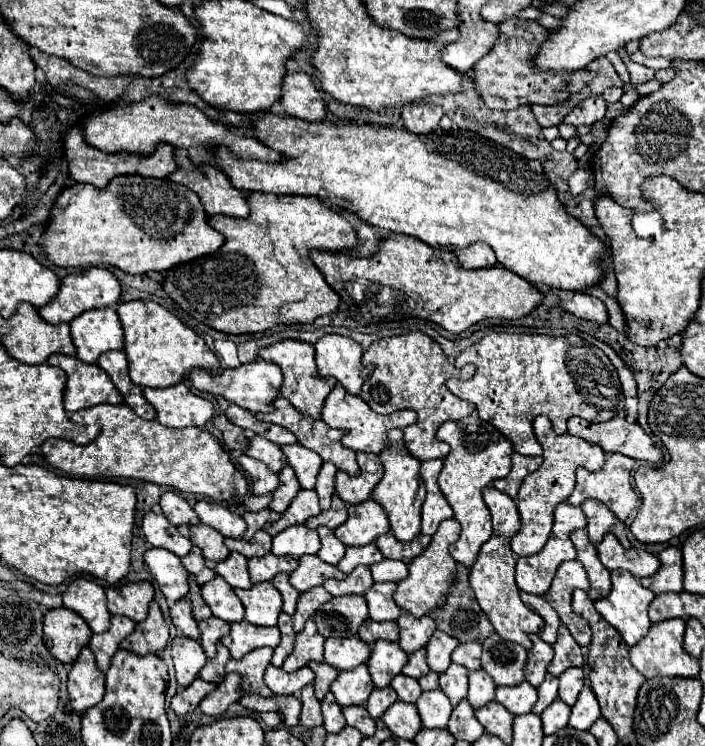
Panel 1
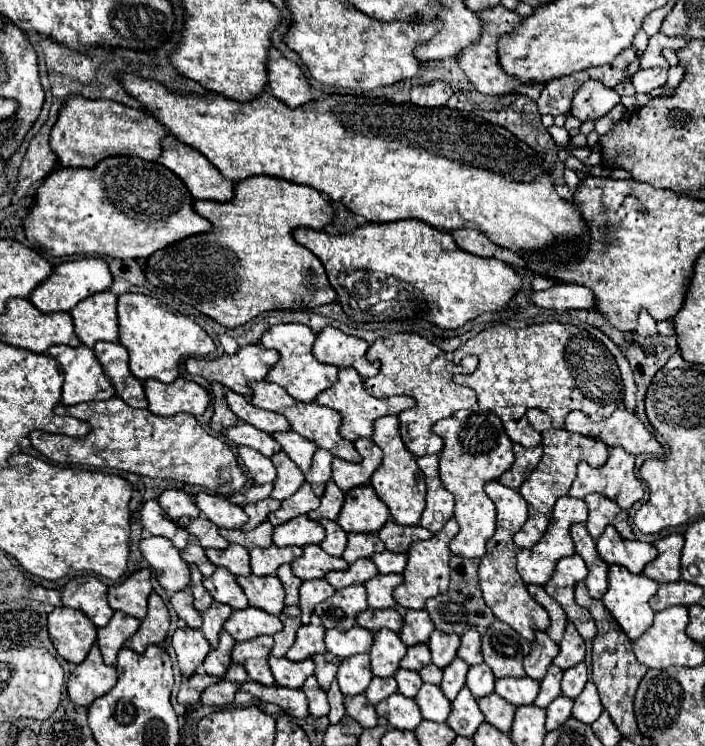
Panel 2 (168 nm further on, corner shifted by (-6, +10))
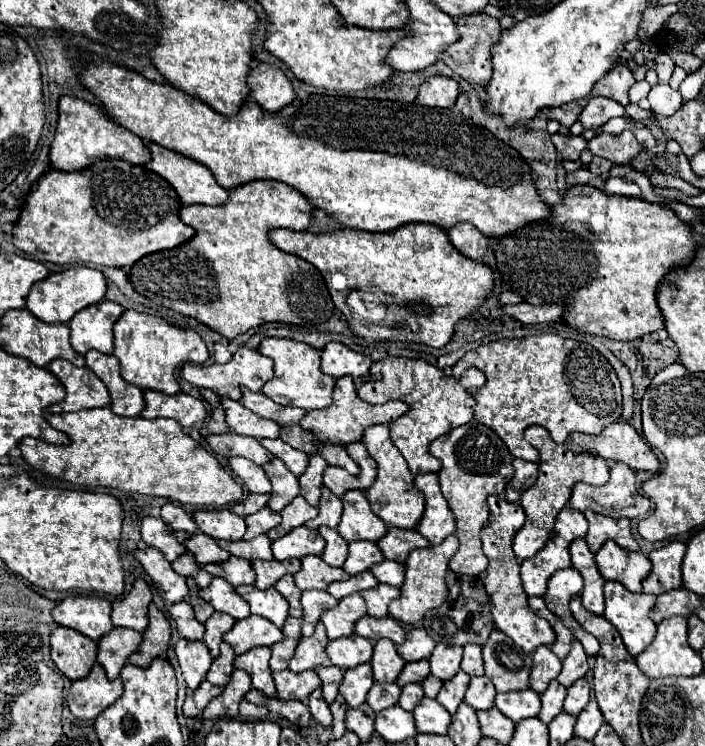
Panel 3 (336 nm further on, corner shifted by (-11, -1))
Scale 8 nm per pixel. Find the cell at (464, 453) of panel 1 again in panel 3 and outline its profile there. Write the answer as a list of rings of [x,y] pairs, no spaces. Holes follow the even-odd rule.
[[[469,421],[459,429],[453,429],[443,437],[437,437],[429,445],[429,453],[441,459],[441,471],[437,473],[439,485],[457,523],[455,537],[459,539],[459,549],[451,557],[449,569],[453,573],[463,573],[463,575],[481,575],[487,569],[487,557],[481,551],[481,537],[479,537],[483,525],[489,519],[487,497],[501,495],[505,491],[505,485],[513,475],[513,465],[511,465],[513,457],[495,431],[475,421]]]

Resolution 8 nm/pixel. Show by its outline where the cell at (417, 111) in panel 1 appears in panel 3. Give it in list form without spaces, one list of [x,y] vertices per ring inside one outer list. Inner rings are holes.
[[[435,75],[427,79],[419,89],[419,103],[425,107],[443,107],[449,109],[455,105],[459,95],[459,83],[455,79]]]

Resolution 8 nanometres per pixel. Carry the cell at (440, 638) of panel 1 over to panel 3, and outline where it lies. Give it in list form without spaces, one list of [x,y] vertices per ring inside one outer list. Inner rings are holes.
[[[439,643],[435,651],[429,657],[431,663],[431,675],[439,677],[441,681],[453,679],[453,675],[459,671],[463,649],[461,647],[451,647],[445,643]]]

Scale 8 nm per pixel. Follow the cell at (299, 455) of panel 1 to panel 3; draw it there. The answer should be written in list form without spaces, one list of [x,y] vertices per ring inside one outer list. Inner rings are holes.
[[[261,439],[261,445],[263,445],[269,453],[273,453],[277,459],[281,459],[281,461],[287,465],[287,469],[289,469],[291,473],[295,473],[297,477],[305,471],[307,461],[309,461],[307,453],[293,449],[291,445],[287,445],[287,443],[281,441],[281,439]]]

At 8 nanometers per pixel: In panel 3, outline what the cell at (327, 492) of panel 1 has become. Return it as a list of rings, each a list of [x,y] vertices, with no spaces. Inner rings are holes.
[[[311,455],[307,471],[303,475],[299,475],[299,487],[301,487],[299,493],[309,505],[319,503],[321,487],[323,487],[321,479],[323,479],[325,469],[327,469],[327,461],[323,461],[323,457],[319,457],[319,455]]]

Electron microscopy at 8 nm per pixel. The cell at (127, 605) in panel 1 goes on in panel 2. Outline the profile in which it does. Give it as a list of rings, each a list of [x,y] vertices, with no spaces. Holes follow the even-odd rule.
[[[138,570],[132,576],[128,576],[124,582],[118,586],[108,588],[108,604],[114,610],[126,612],[128,616],[134,618],[144,618],[146,616],[146,604],[148,596],[152,592],[152,582],[150,582],[150,570]]]

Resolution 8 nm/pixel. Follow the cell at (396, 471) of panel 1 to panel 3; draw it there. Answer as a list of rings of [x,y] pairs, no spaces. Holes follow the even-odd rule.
[[[387,425],[367,427],[365,433],[363,433],[361,443],[367,447],[369,455],[377,461],[377,479],[365,491],[365,497],[371,503],[373,513],[381,521],[385,521],[387,525],[403,527],[403,529],[415,529],[415,525],[419,523],[419,519],[423,515],[423,507],[425,507],[423,493],[417,491],[417,487],[413,483],[413,475],[411,475],[411,471],[407,467],[407,461],[403,459],[399,449],[393,445],[393,441],[389,437],[389,427]]]

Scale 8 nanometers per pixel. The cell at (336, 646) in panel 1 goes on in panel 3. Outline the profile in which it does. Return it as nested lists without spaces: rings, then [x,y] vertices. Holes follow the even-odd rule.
[[[351,635],[351,637],[341,637],[335,641],[329,641],[325,649],[327,649],[331,663],[337,665],[339,669],[347,671],[347,669],[367,663],[371,659],[373,643],[365,637]]]

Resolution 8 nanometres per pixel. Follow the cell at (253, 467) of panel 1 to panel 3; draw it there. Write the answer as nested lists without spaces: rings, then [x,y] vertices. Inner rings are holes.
[[[231,457],[229,459],[229,469],[243,481],[243,485],[251,491],[251,493],[269,493],[271,491],[271,483],[265,475],[265,471],[251,463],[245,457]]]

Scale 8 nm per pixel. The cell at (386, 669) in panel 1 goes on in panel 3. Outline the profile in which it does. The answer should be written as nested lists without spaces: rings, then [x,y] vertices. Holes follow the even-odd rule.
[[[379,639],[373,647],[371,667],[377,683],[395,683],[397,675],[405,667],[405,661],[399,657],[397,647],[389,639]]]

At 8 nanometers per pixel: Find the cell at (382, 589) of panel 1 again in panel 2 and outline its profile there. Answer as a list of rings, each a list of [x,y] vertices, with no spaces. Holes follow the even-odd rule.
[[[378,574],[372,580],[368,580],[364,586],[368,592],[370,608],[376,608],[376,610],[394,608],[396,600],[394,600],[392,592],[400,582],[402,582],[400,574]]]

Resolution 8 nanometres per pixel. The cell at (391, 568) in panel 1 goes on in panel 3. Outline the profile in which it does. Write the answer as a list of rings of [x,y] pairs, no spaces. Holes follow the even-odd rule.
[[[383,561],[375,567],[371,567],[371,573],[375,575],[375,579],[379,583],[387,583],[387,585],[393,585],[393,587],[401,587],[403,583],[403,577],[405,577],[405,567],[397,561]]]

